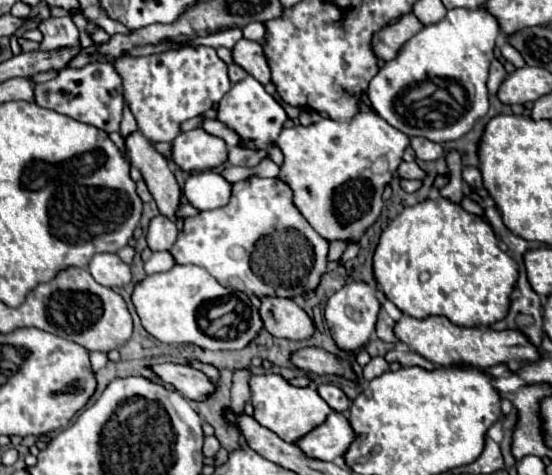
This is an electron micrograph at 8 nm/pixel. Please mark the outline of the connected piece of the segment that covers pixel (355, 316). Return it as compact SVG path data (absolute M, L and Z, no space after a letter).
M365 282L347 284L339 292L335 292L327 302L325 318L327 318L329 330L331 330L337 346L343 350L357 350L359 346L363 346L375 332L377 312L379 312L379 300L375 298L373 288L367 286Z

